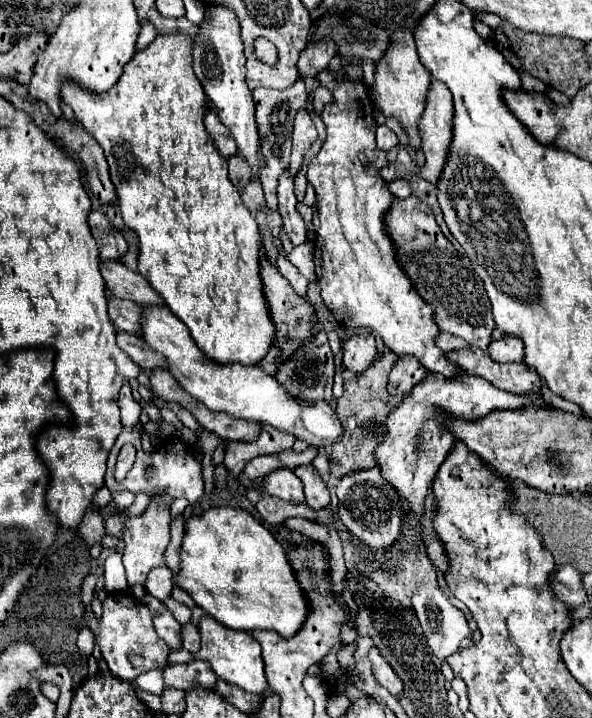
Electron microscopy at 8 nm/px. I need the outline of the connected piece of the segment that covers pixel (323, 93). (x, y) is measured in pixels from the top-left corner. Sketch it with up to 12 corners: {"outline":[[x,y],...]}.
{"outline":[[324,86],[314,92],[315,114],[320,117],[324,105],[333,99]]}

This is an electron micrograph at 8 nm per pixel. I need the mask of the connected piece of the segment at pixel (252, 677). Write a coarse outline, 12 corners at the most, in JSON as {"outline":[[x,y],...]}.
{"outline":[[204,614],[206,660],[218,678],[246,692],[268,690],[260,644]]}

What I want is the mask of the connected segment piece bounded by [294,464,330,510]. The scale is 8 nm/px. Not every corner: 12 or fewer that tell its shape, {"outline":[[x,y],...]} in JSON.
{"outline":[[312,464],[294,472],[304,484],[306,502],[320,510],[330,504],[330,492]]}

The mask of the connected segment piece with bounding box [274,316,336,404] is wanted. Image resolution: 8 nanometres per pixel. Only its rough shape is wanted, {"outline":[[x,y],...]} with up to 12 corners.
{"outline":[[318,316],[312,340],[278,362],[274,378],[290,396],[332,398],[334,354]]}

